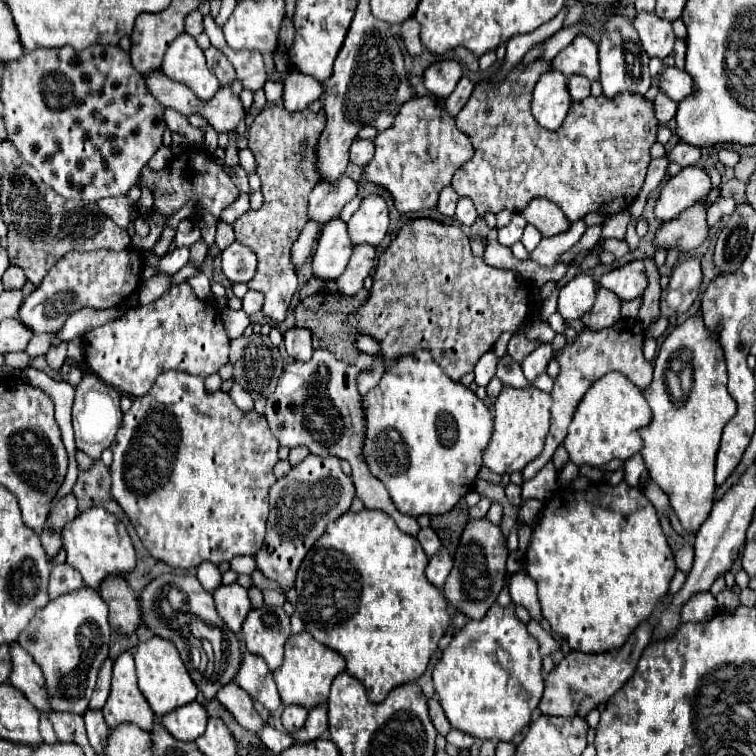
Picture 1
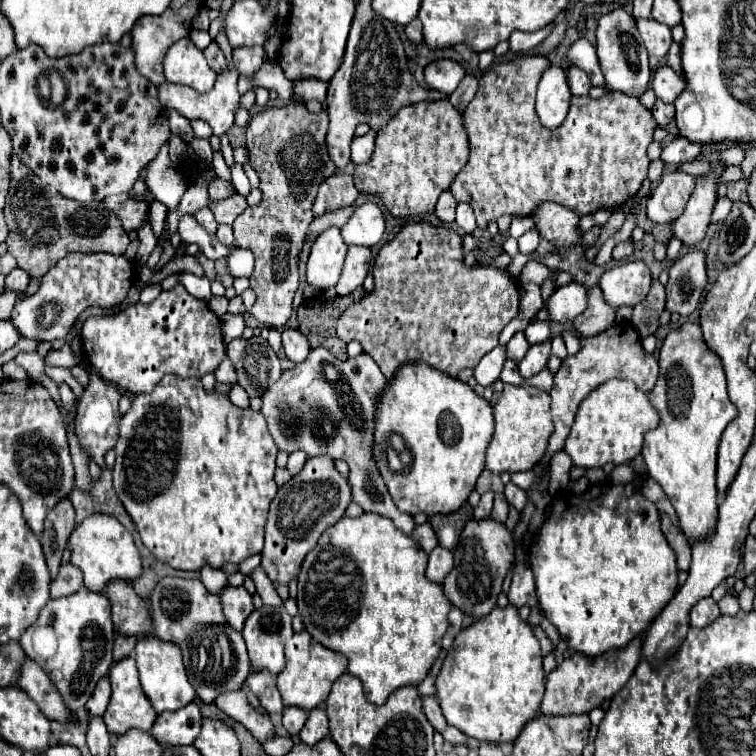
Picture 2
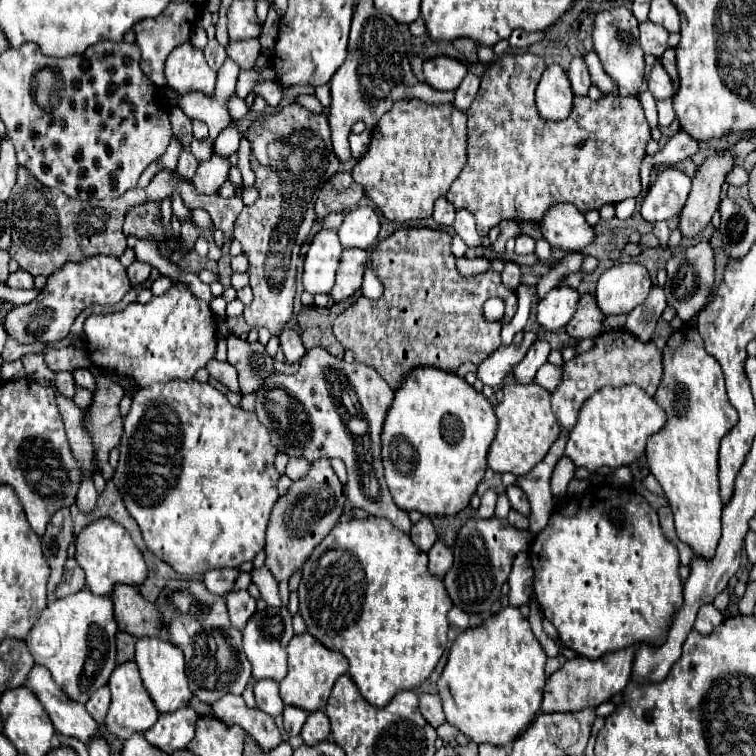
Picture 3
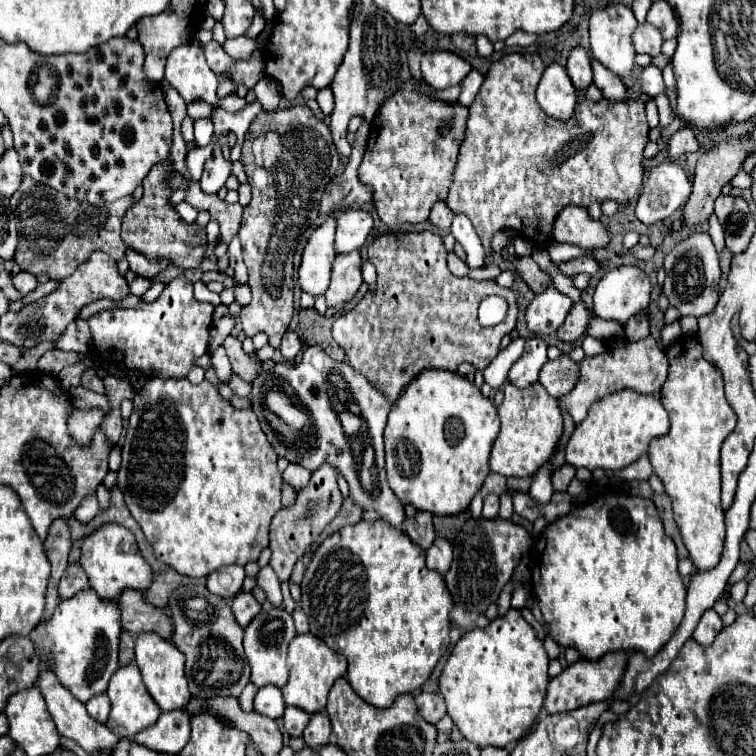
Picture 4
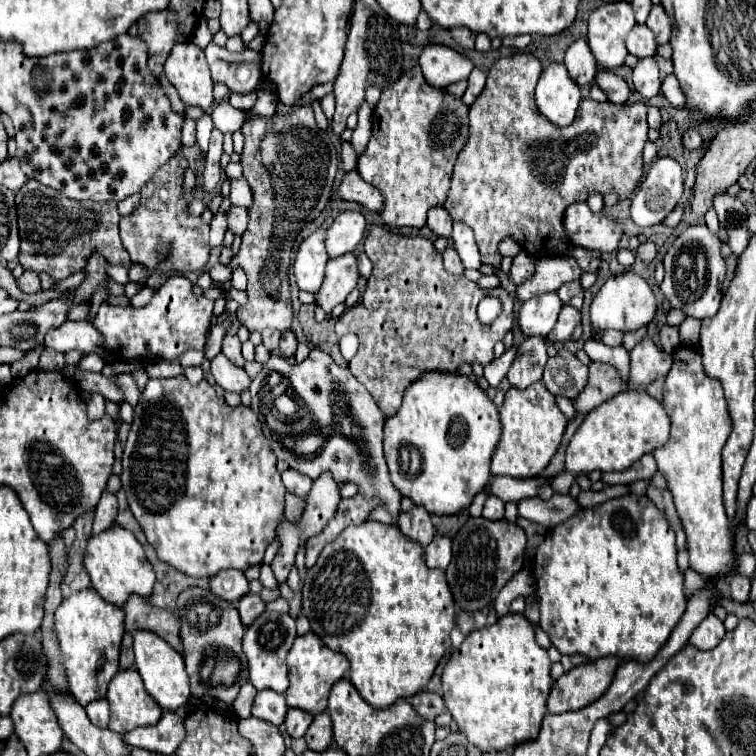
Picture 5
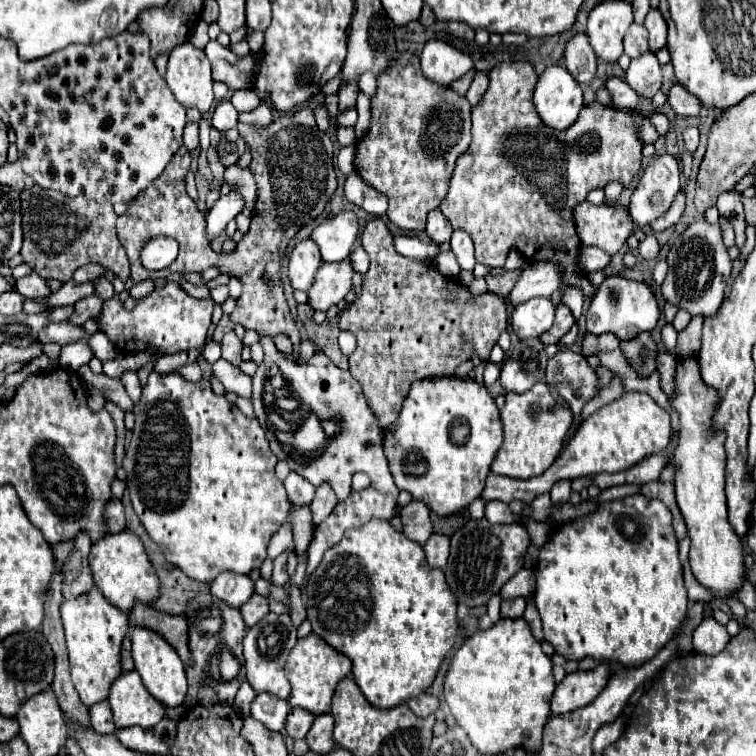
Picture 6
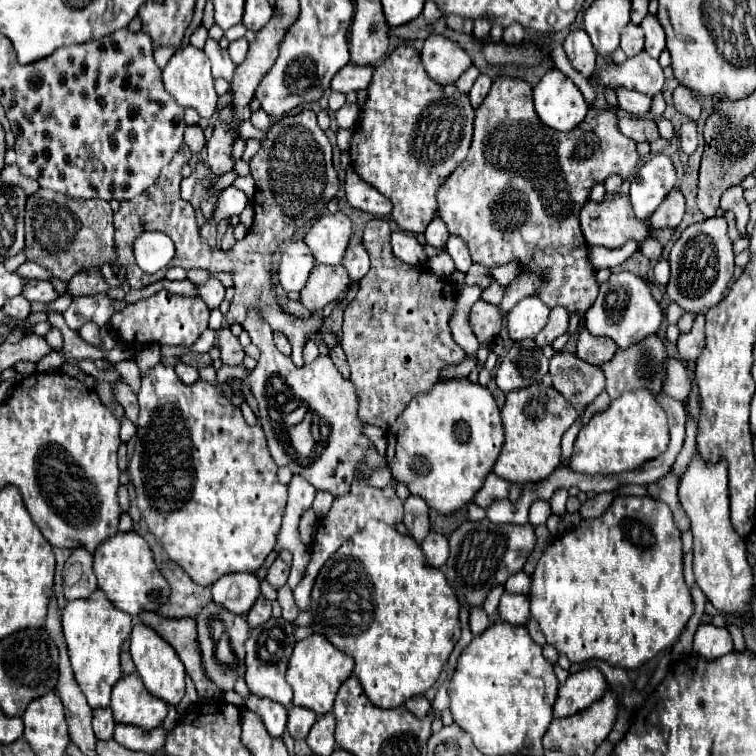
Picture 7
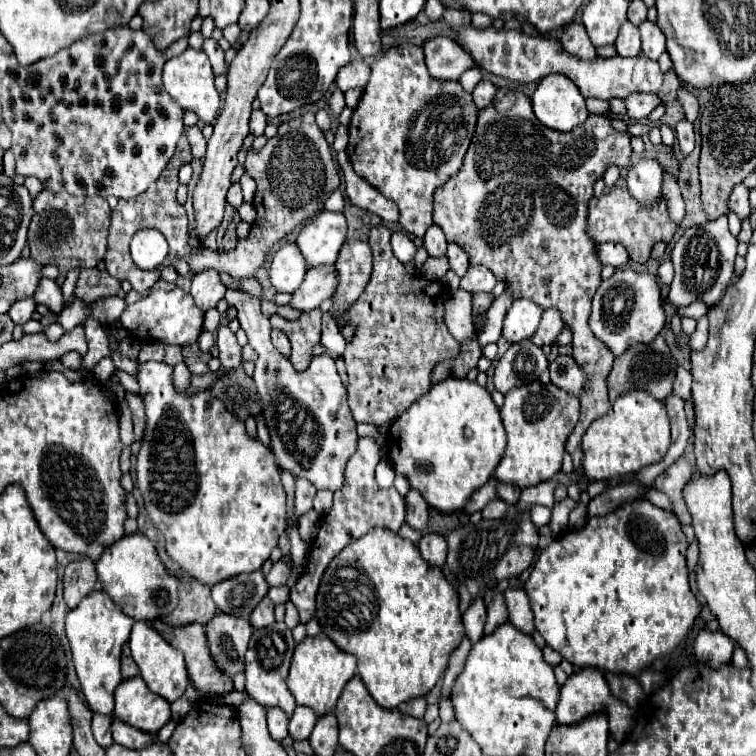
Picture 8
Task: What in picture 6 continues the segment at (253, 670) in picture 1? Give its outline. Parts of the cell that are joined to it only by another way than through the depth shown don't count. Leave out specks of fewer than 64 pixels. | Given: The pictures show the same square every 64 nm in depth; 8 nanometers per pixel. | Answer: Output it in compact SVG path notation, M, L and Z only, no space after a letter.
M268 693L257 694L250 706L252 716L260 722L264 722L264 726L272 732L280 732L284 728L286 716L288 716L288 702L286 700L278 700L276 696Z

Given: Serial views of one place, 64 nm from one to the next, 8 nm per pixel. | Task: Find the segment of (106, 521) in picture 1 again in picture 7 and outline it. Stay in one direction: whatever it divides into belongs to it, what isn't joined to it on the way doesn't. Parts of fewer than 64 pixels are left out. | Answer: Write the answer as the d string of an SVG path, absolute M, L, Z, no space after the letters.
M120 532L120 536L106 540L94 554L94 572L98 576L98 588L104 590L116 608L130 616L138 616L138 612L156 612L170 598L170 586L160 574L148 542L136 532Z

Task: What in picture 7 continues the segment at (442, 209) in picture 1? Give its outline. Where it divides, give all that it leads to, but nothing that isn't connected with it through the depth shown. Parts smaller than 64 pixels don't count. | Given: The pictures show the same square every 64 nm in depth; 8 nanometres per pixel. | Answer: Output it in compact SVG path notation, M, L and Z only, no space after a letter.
M438 216L430 222L430 226L426 228L424 236L426 236L426 244L430 244L434 248L444 248L446 246L448 232L446 232L446 226L442 224L442 220L438 220Z

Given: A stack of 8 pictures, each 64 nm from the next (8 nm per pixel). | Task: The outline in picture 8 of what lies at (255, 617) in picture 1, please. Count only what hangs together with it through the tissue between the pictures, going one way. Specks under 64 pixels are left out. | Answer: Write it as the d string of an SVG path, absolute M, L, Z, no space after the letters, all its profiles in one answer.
M276 622L266 628L254 630L246 652L246 692L264 708L282 708L286 716L292 716L296 708L296 700L286 686L294 646L296 642L292 638L292 630L284 622Z

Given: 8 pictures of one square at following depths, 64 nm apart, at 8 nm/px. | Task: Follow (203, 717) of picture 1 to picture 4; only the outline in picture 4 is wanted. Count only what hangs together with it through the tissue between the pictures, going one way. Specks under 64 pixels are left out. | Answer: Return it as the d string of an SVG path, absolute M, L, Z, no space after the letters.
M184 710L162 712L154 726L138 732L132 742L142 744L154 752L178 754L190 738L190 714Z

